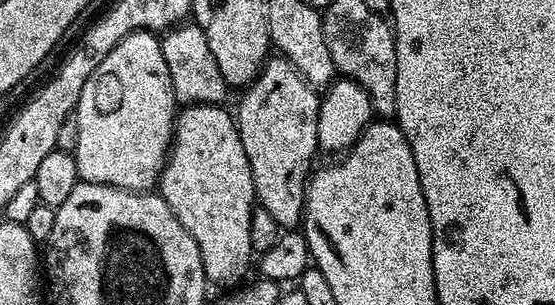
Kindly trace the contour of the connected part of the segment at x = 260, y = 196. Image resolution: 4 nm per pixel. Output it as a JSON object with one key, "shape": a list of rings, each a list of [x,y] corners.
{"shape":[[[270,55],[261,72],[240,93],[235,119],[239,138],[243,138],[243,150],[247,150],[247,162],[251,162],[251,178],[255,186],[255,200],[260,208],[267,210],[281,230],[293,230],[302,223],[305,214],[305,194],[311,173],[314,171],[313,155],[318,155],[317,131],[319,130],[318,89],[312,88],[291,66],[287,57]]]}

